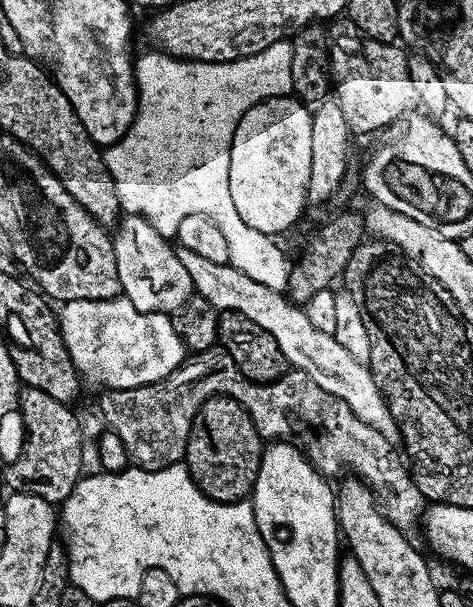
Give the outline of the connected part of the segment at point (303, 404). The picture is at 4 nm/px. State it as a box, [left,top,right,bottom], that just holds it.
[101,346,427,534]

